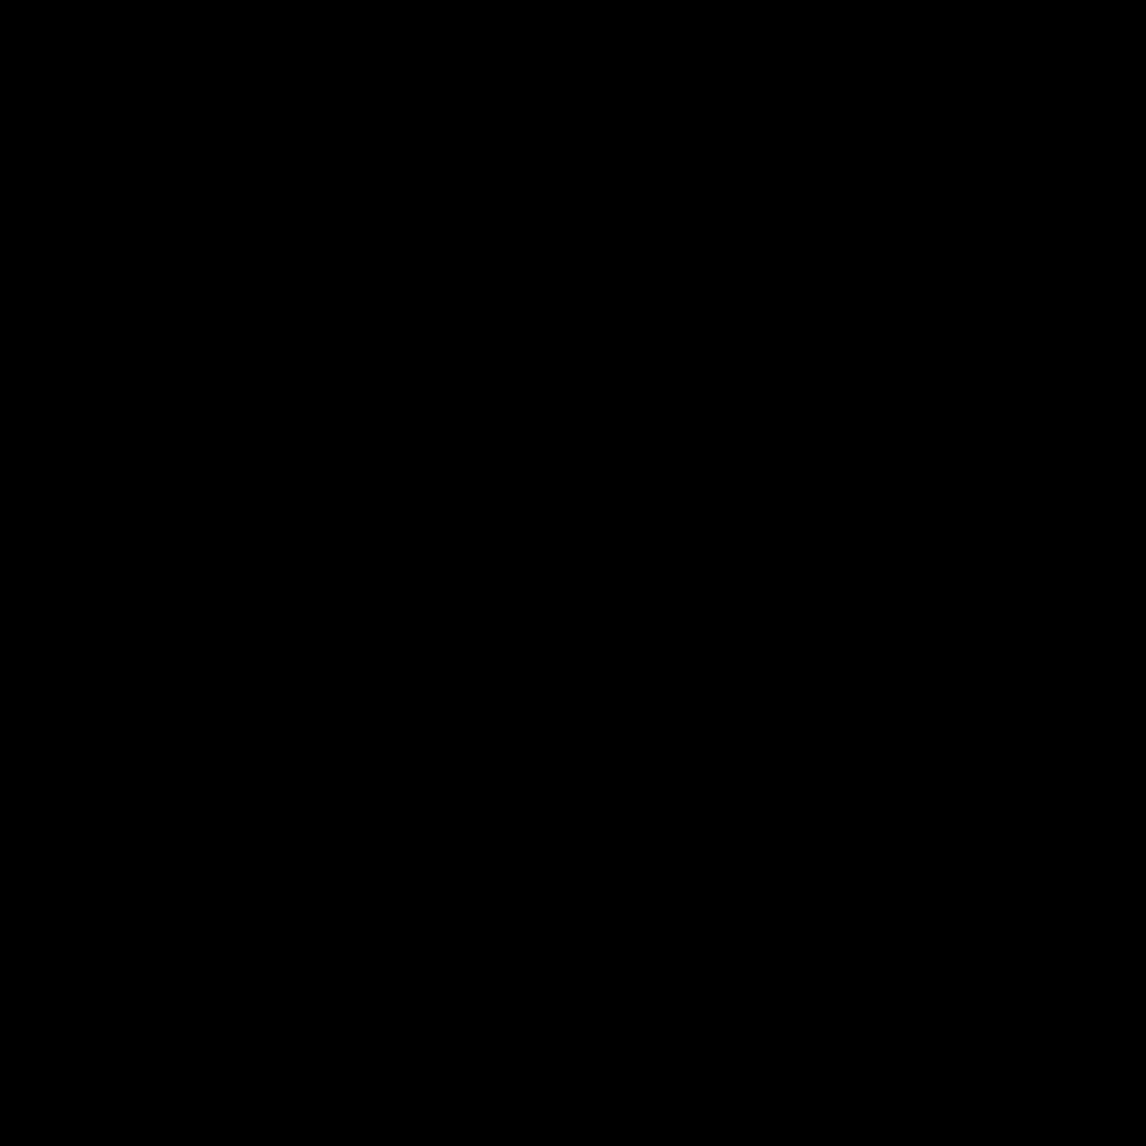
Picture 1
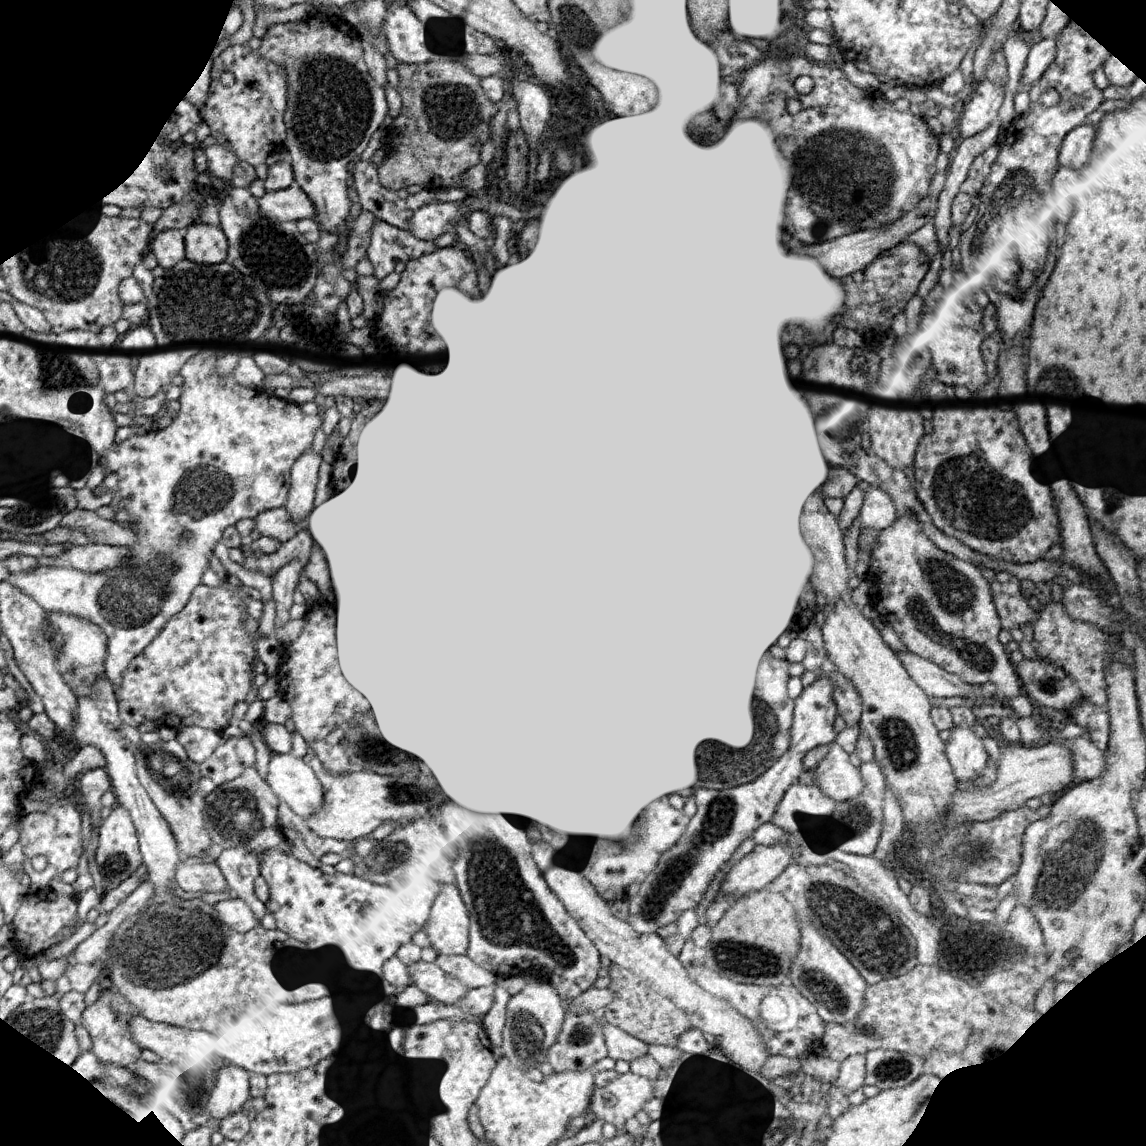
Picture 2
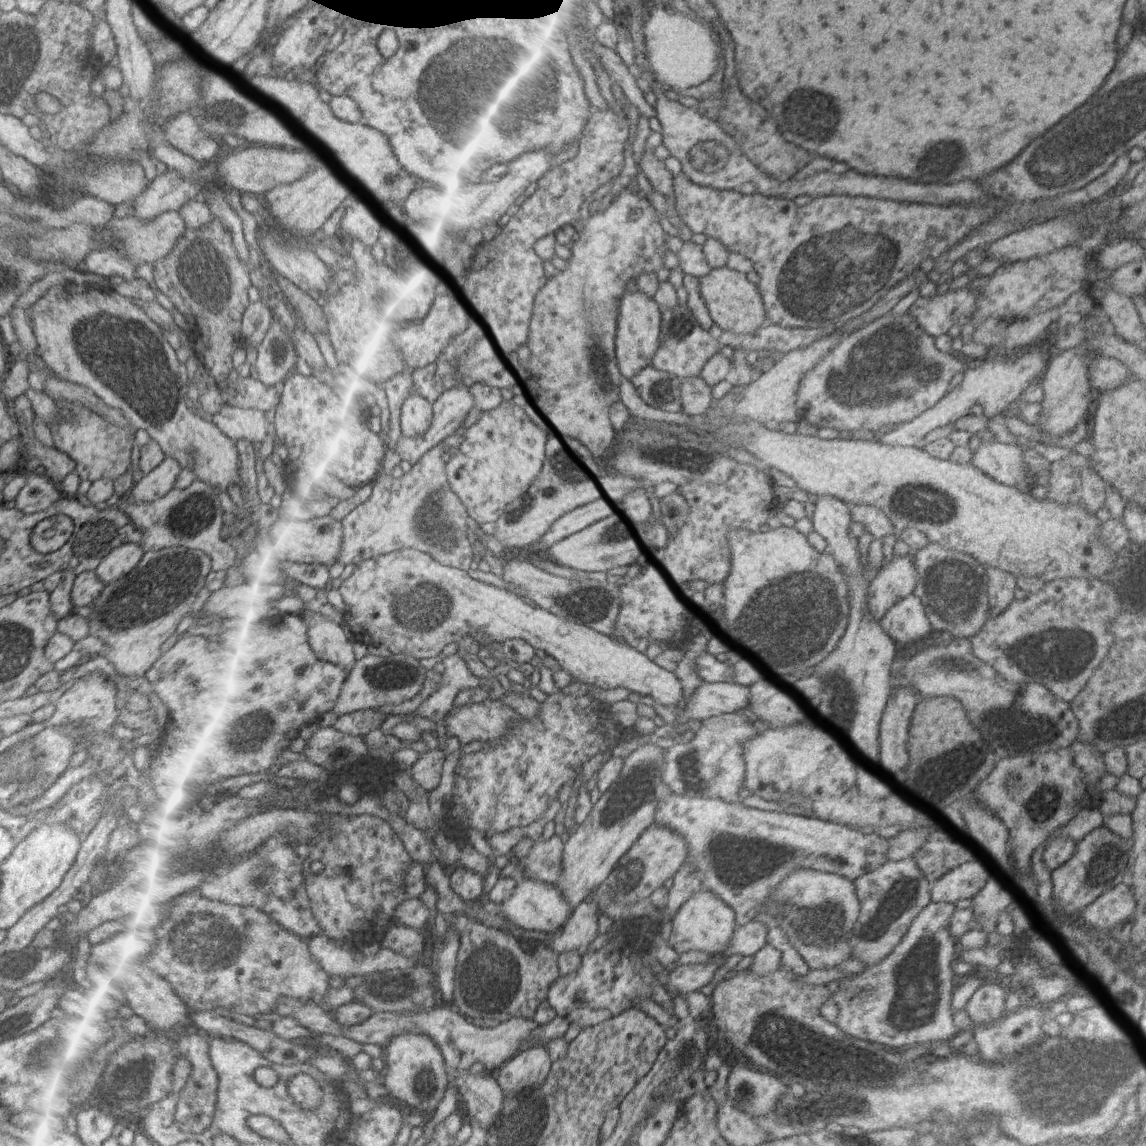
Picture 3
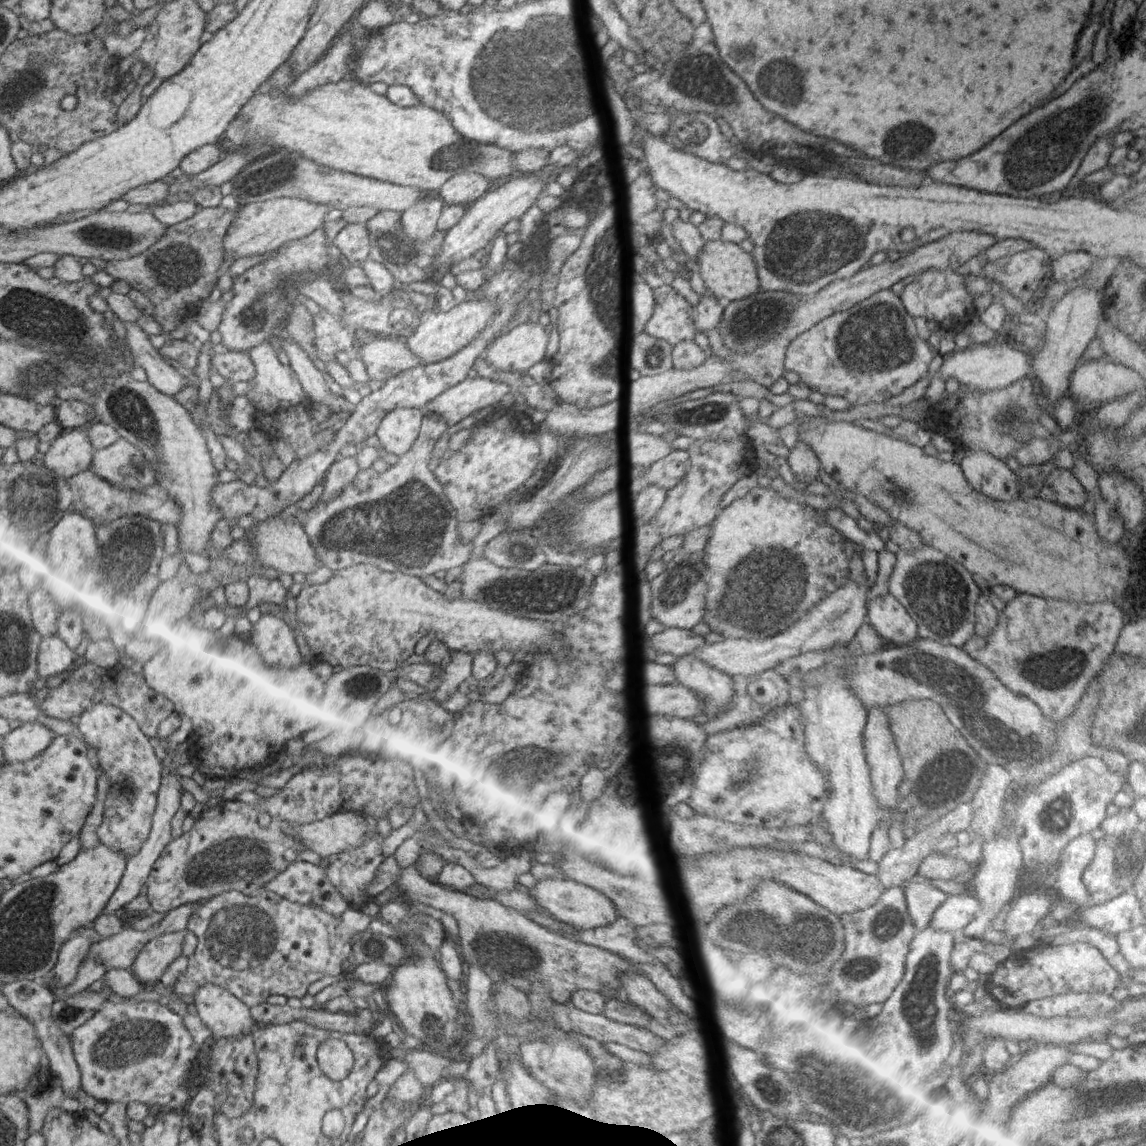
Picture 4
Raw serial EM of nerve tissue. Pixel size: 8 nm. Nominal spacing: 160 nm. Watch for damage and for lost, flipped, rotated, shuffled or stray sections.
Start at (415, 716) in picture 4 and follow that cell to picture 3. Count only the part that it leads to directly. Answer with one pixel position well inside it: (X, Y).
(488, 722)

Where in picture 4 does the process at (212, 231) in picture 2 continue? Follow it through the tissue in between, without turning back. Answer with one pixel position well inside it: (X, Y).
(74, 543)

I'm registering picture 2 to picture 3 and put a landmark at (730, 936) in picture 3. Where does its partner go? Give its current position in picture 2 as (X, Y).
(460, 963)

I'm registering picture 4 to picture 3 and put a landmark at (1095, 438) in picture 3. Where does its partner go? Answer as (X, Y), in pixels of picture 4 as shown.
(1071, 449)

